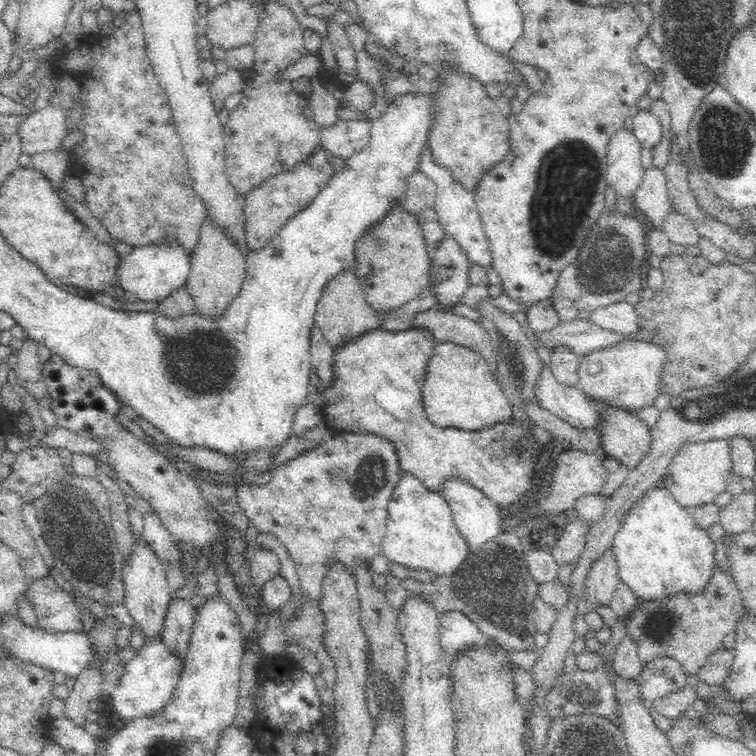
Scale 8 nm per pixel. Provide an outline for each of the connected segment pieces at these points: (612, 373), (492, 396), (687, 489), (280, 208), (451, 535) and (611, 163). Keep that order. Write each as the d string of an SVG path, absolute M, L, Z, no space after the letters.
M636 338L624 339L598 350L590 350L579 358L577 388L600 407L626 413L652 407L659 396L659 372L662 364L662 349L658 345Z
M445 342L434 347L429 362L423 388L424 409L438 427L478 431L512 421L513 406L499 387L489 361L481 353Z
M712 437L711 440L695 441L682 446L672 456L664 474L664 486L686 508L712 503L717 496L727 490L727 484L735 478L731 446L728 439Z
M325 149L318 151L316 155L308 159L305 163L300 163L294 172L284 172L281 175L274 175L260 187L256 187L252 192L246 194L243 211L245 212L245 233L246 243L250 250L256 250L266 244L274 232L278 230L294 212L306 208L318 194L319 188L330 180L333 168L329 165Z
M405 473L394 489L380 545L381 553L392 563L401 564L412 572L420 570L436 577L454 575L472 552L467 540L456 528L446 500L410 473Z
M626 128L620 129L607 148L606 186L614 190L620 200L632 202L643 180L645 169L641 163L640 143Z

